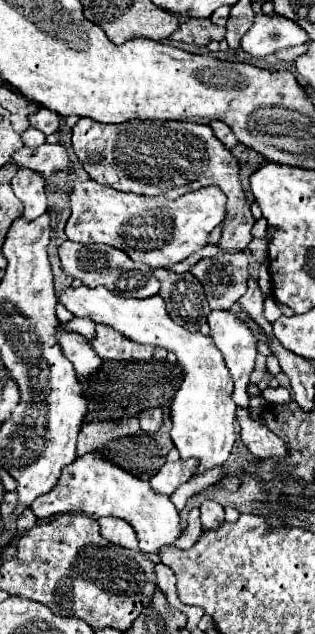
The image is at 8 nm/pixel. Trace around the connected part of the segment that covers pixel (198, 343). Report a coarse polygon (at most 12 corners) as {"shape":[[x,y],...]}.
{"shape":[[68,288],[74,316],[178,356],[172,442],[194,478],[234,446],[234,382],[210,336],[162,296]]}

